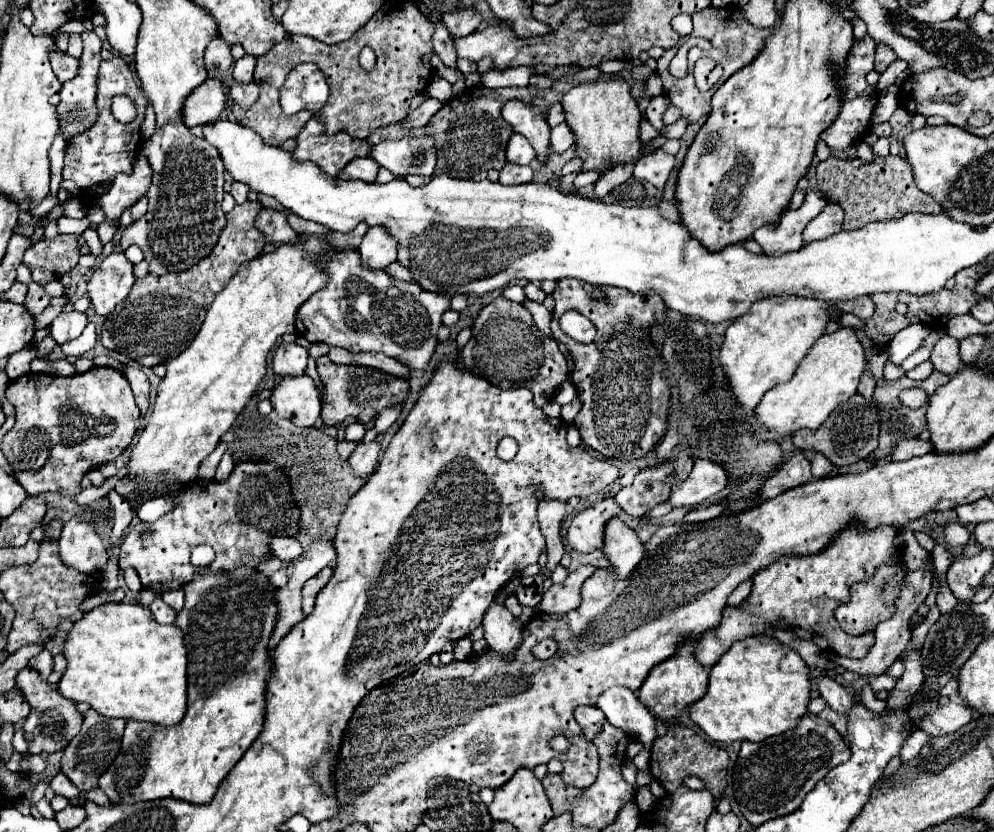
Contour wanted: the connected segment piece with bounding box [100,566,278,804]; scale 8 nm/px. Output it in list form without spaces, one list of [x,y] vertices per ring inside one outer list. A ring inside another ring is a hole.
[[[240,566],[230,572],[212,572],[196,576],[186,588],[184,610],[176,616],[176,626],[184,632],[188,648],[188,710],[180,724],[160,726],[152,722],[128,720],[122,750],[116,762],[100,778],[100,788],[112,804],[134,804],[146,800],[174,798],[190,804],[208,804],[224,776],[244,756],[262,730],[266,706],[266,680],[272,672],[268,656],[268,638],[274,630],[278,608],[274,602],[276,588],[254,568]]]

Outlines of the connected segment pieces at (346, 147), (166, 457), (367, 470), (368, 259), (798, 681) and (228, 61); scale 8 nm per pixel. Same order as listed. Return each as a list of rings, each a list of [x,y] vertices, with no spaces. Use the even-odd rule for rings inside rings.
[[[318,116],[304,126],[296,140],[298,148],[292,152],[294,158],[316,162],[332,178],[336,178],[338,172],[350,160],[354,160],[354,156],[366,156],[370,150],[366,140],[352,138],[348,132],[336,132],[334,136],[328,136],[326,126]]]
[[[310,234],[308,240],[298,242],[298,246],[278,246],[276,252],[258,256],[240,266],[232,282],[228,282],[228,286],[214,298],[194,342],[180,356],[166,362],[168,374],[158,386],[154,412],[148,418],[148,426],[140,432],[138,442],[132,446],[132,458],[128,462],[128,474],[132,478],[146,484],[148,490],[156,490],[162,488],[162,474],[176,474],[182,484],[192,482],[198,476],[200,462],[218,446],[222,434],[232,426],[234,418],[252,398],[254,388],[264,378],[266,356],[276,340],[286,332],[296,332],[294,316],[300,304],[326,286],[328,276],[318,268],[318,262],[324,256],[324,242],[320,242],[316,234]]]
[[[360,442],[356,450],[350,454],[348,462],[356,470],[356,474],[372,474],[380,456],[378,442]]]
[[[372,226],[364,234],[364,240],[358,248],[364,266],[384,270],[388,264],[396,260],[398,254],[398,242],[394,236],[388,234],[384,226]]]
[[[750,636],[734,642],[720,662],[712,666],[706,696],[688,710],[690,718],[716,742],[762,742],[796,728],[798,720],[808,712],[810,686],[810,670],[794,648],[770,636]]]
[[[220,36],[214,38],[206,50],[204,62],[210,76],[222,76],[234,64],[234,58],[230,54],[230,44],[226,44]]]

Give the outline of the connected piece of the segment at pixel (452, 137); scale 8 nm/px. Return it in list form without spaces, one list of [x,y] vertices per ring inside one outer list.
[[[468,88],[460,98],[448,100],[438,114],[428,122],[426,134],[436,138],[438,164],[436,174],[448,174],[450,178],[472,178],[482,170],[502,170],[506,164],[506,144],[512,136],[512,126],[504,122],[500,110],[508,100],[528,100],[526,88]]]

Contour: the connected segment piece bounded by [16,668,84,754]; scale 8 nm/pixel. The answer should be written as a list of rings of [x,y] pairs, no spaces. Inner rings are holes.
[[[24,668],[18,678],[16,678],[16,686],[22,690],[22,694],[26,696],[26,700],[30,702],[32,710],[24,722],[24,732],[32,732],[34,734],[34,742],[30,744],[30,754],[52,754],[58,750],[64,750],[72,738],[80,732],[82,728],[82,720],[84,714],[76,710],[76,702],[64,698],[58,692],[56,684],[48,684],[46,678],[42,678],[36,670],[32,668]]]

